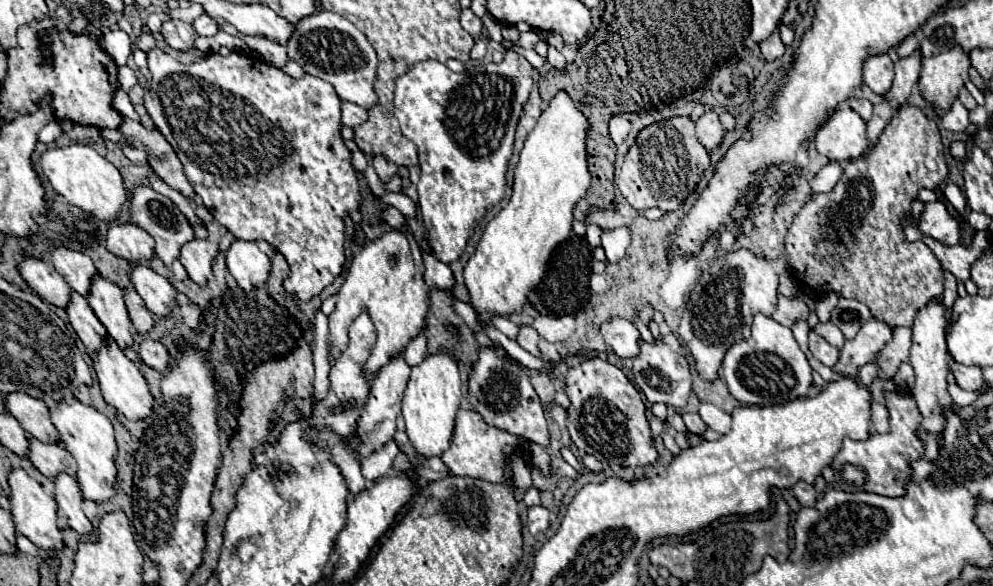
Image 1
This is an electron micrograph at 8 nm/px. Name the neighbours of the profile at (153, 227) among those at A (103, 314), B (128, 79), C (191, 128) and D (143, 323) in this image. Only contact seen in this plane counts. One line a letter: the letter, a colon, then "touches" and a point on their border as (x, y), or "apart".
A: apart
B: apart
C: apart
D: apart

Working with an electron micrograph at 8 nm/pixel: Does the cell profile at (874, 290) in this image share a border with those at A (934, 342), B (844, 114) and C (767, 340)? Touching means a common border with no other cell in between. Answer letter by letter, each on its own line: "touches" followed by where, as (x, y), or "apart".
A: touches (924, 305)
B: touches (852, 159)
C: apart

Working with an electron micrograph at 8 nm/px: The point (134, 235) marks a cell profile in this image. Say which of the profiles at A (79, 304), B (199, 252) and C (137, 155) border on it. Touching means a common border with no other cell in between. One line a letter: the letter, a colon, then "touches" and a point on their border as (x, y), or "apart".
A: apart
B: apart
C: apart

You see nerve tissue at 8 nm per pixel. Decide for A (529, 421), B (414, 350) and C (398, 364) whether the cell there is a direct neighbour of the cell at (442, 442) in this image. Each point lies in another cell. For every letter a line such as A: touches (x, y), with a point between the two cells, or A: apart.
A: touches (463, 391)
B: touches (420, 361)
C: touches (404, 390)

